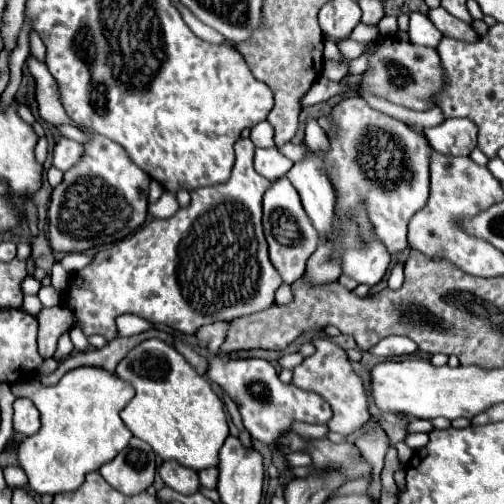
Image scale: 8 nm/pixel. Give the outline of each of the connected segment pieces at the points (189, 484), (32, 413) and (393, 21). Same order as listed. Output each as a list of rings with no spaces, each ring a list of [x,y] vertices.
[[[165,461],[161,467],[159,467],[159,475],[161,479],[165,481],[167,487],[179,491],[179,493],[185,493],[185,495],[191,495],[191,493],[197,493],[199,491],[199,481],[197,481],[197,473],[175,463],[175,461]]]
[[[17,399],[13,405],[13,429],[25,437],[39,431],[39,411],[35,409],[33,401]]]
[[[383,17],[379,21],[379,33],[381,35],[395,35],[397,33],[397,17]]]

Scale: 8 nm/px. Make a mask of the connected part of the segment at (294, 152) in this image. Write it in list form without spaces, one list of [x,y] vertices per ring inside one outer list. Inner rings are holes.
[[[285,143],[285,145],[279,147],[279,153],[283,153],[285,157],[289,157],[291,161],[299,161],[303,157],[303,153],[307,153],[307,151],[309,149],[305,145],[289,145],[289,143]]]

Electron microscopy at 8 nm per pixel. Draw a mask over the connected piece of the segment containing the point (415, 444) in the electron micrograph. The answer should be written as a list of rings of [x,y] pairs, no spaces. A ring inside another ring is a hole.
[[[413,433],[413,435],[407,435],[407,437],[405,437],[405,443],[407,443],[413,451],[423,449],[423,447],[427,445],[427,441],[429,441],[429,435],[427,435],[427,433]]]

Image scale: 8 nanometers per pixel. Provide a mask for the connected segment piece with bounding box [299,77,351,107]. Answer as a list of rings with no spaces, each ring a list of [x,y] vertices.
[[[319,77],[311,85],[311,89],[307,91],[307,95],[301,97],[299,103],[301,103],[301,107],[311,107],[311,105],[323,103],[323,101],[335,97],[335,95],[345,95],[347,91],[351,91],[349,85],[345,85],[345,83],[333,83],[333,81],[325,79],[325,77]]]

